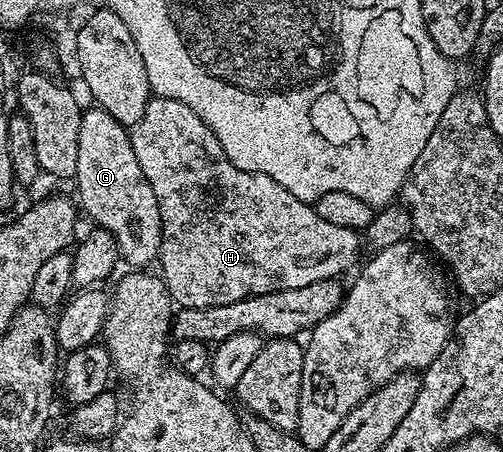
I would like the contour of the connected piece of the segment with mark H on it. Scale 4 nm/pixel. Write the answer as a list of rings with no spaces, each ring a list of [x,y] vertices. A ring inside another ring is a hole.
[[[158,95],[149,99],[146,113],[142,113],[142,121],[138,121],[130,128],[130,134],[134,145],[134,157],[138,157],[138,165],[142,165],[142,173],[146,173],[146,181],[150,181],[150,189],[154,189],[154,197],[158,197],[161,225],[158,274],[166,285],[168,296],[172,298],[177,308],[206,309],[214,305],[230,305],[234,301],[242,301],[246,297],[254,297],[262,293],[274,293],[282,289],[302,289],[302,285],[314,285],[314,281],[343,276],[343,271],[357,266],[356,258],[360,255],[360,247],[362,248],[362,239],[357,232],[342,229],[338,225],[330,225],[330,221],[322,221],[322,217],[318,217],[311,202],[294,197],[294,193],[278,185],[274,177],[266,177],[257,171],[238,169],[238,165],[228,160],[218,137],[214,137],[214,133],[202,121],[202,117],[194,113],[192,105],[182,105],[180,98],[168,99],[165,95]]]

